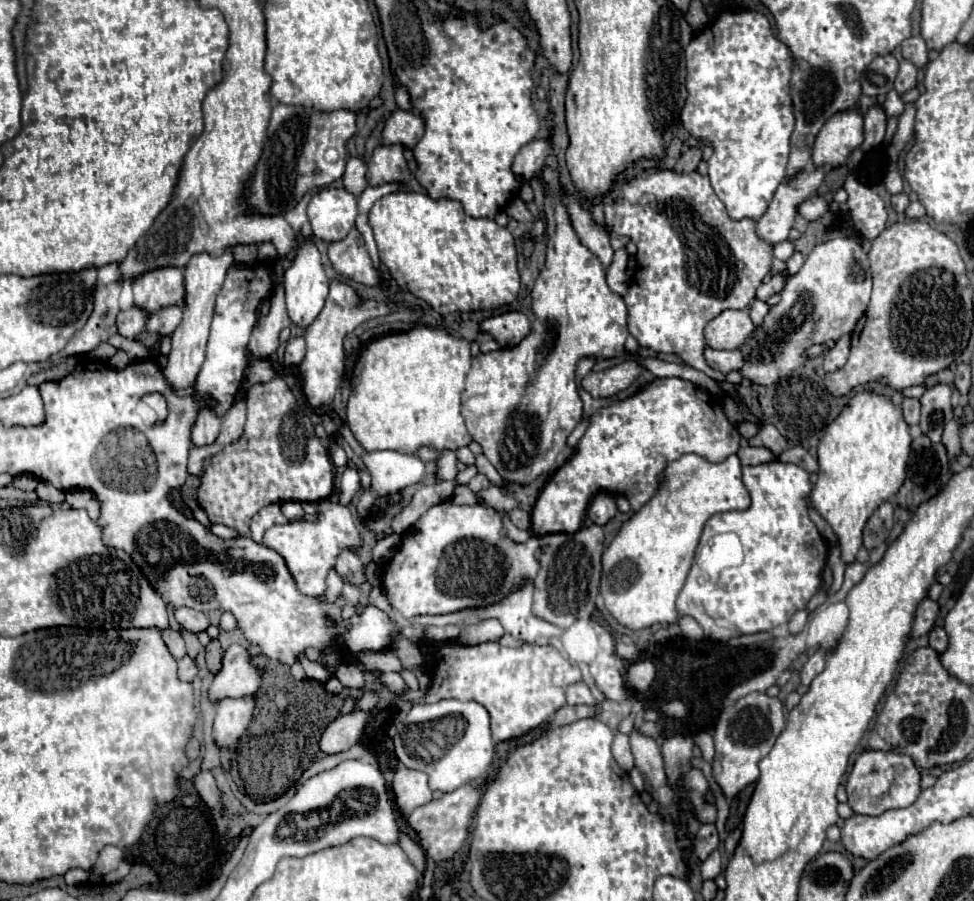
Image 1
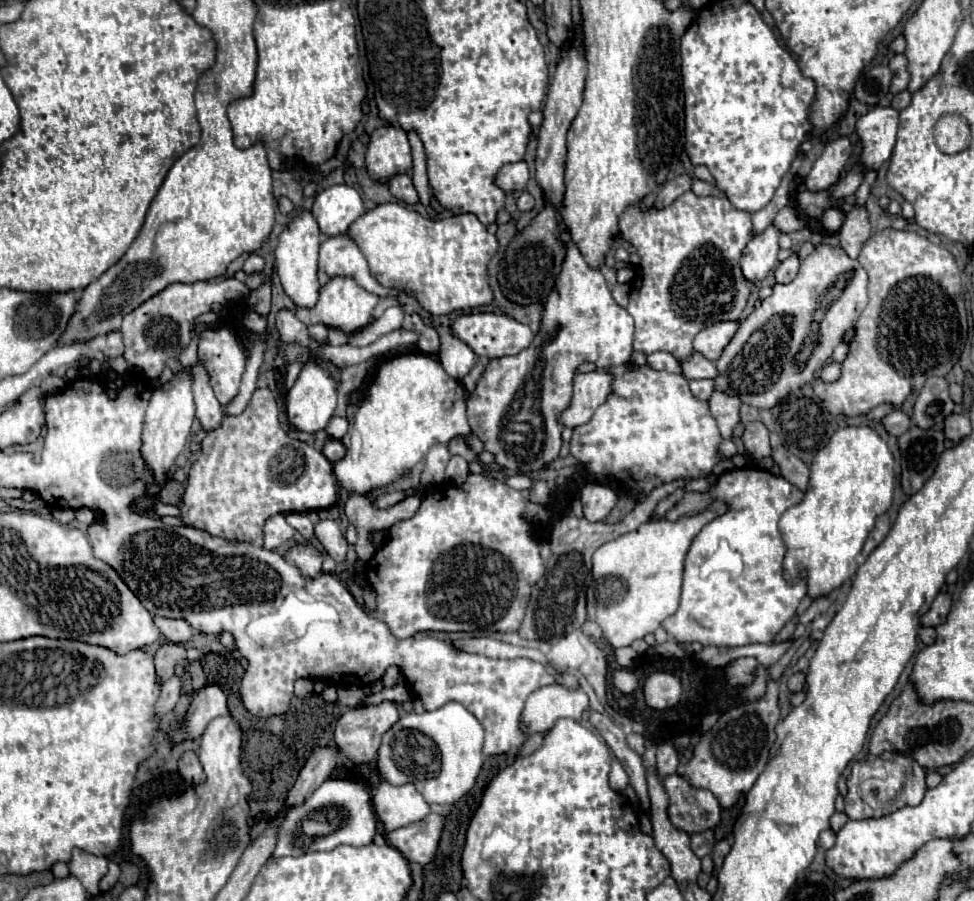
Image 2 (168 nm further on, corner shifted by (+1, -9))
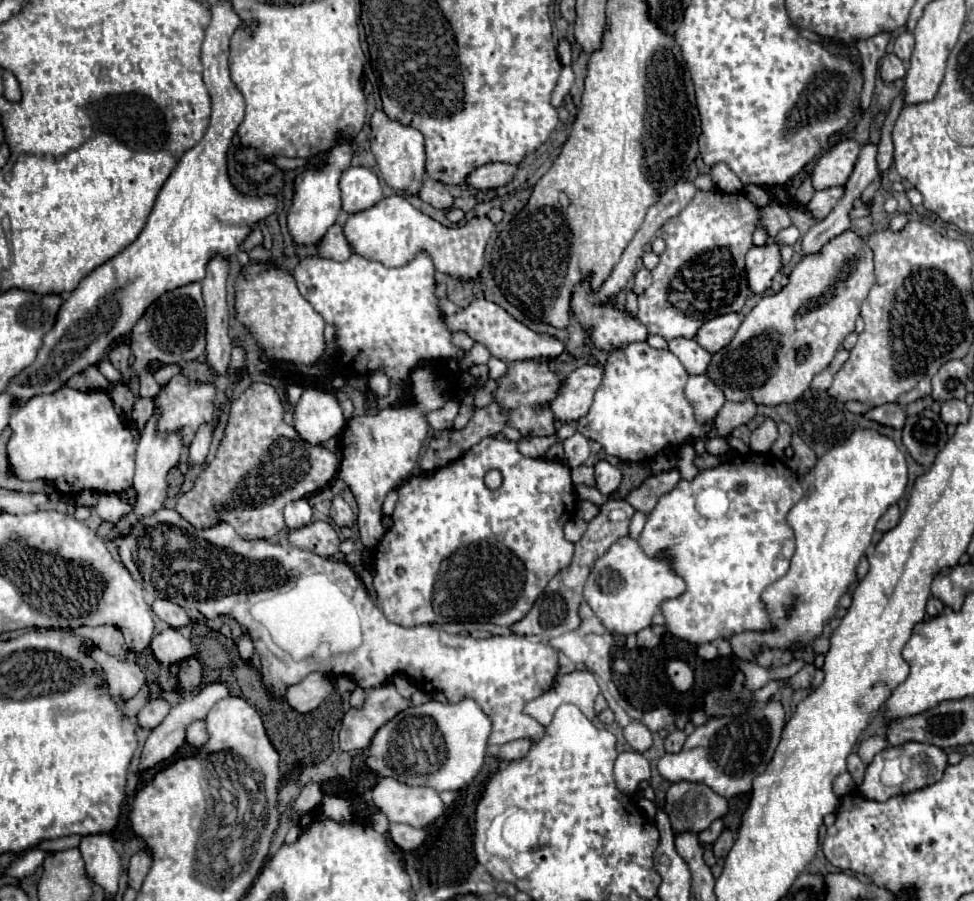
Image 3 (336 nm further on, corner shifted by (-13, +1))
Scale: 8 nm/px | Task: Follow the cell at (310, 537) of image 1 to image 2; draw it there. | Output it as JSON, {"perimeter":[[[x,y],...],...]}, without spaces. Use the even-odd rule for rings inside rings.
{"perimeter":[[[295,544],[287,550],[285,558],[289,558],[307,580],[313,580],[319,578],[321,574],[321,564],[325,560],[325,554],[311,544]]]}

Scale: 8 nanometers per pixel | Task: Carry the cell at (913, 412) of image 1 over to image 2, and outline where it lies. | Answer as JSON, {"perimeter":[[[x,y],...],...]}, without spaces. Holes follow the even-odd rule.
{"perimeter":[[[895,410],[883,418],[883,426],[891,436],[901,436],[911,426],[911,418],[903,410]]]}

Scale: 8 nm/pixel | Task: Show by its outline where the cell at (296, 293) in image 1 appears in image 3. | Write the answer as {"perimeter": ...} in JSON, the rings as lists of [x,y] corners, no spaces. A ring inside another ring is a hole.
{"perimeter":[[[345,136],[339,138],[339,142],[327,152],[325,164],[305,170],[295,178],[291,208],[287,214],[287,224],[293,240],[297,244],[317,244],[323,234],[329,230],[329,226],[335,224],[339,212],[341,212],[341,192],[339,192],[339,178],[341,174],[351,166],[351,160],[355,156],[353,142]]]}

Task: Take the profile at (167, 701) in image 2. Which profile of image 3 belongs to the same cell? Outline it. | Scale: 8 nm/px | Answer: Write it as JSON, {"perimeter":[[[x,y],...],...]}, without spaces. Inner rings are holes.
{"perimeter":[[[151,700],[137,712],[137,726],[145,730],[153,730],[169,712],[169,704],[165,700]]]}

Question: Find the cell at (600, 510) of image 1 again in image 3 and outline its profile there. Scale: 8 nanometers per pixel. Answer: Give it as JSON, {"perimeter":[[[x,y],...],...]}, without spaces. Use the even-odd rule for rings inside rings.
{"perimeter":[[[601,460],[595,464],[595,478],[597,478],[597,490],[605,496],[613,494],[621,484],[619,468],[609,464],[607,460]]]}

